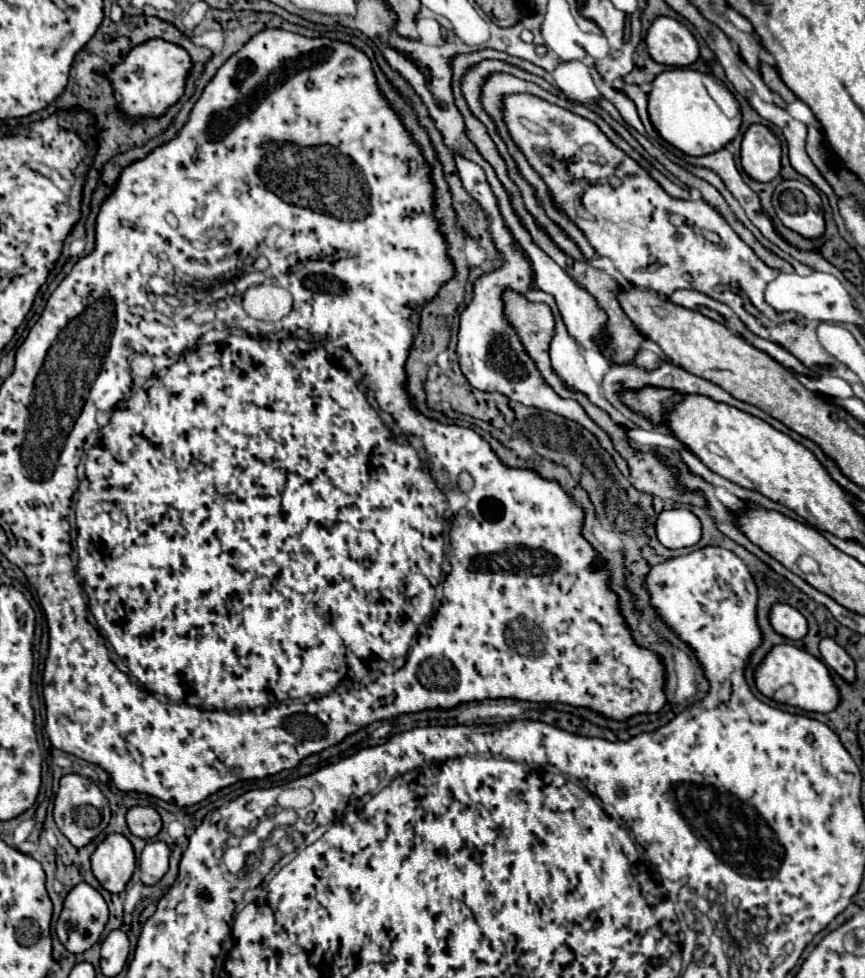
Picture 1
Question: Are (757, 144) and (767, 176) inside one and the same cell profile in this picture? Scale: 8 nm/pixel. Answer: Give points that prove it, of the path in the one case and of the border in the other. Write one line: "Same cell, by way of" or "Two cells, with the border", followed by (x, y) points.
Same cell, by way of (760, 162)

